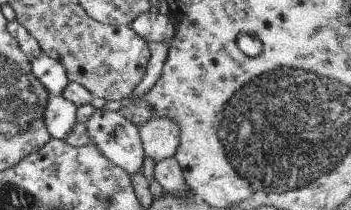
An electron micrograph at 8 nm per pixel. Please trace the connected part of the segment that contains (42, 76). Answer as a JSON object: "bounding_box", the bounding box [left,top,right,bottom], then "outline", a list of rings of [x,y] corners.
{"bounding_box":[30,53,68,96],"outline":[[[40,53],[30,61],[30,72],[46,89],[49,96],[59,96],[68,84],[64,67],[52,57]]]}

